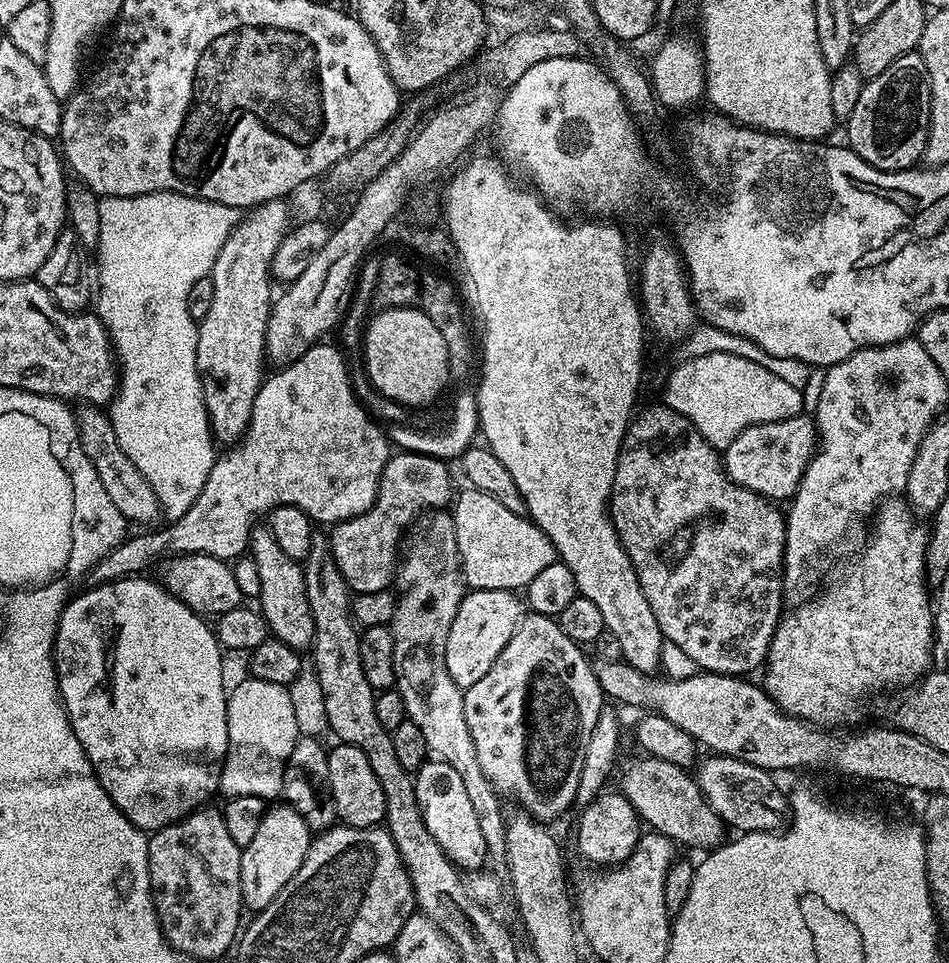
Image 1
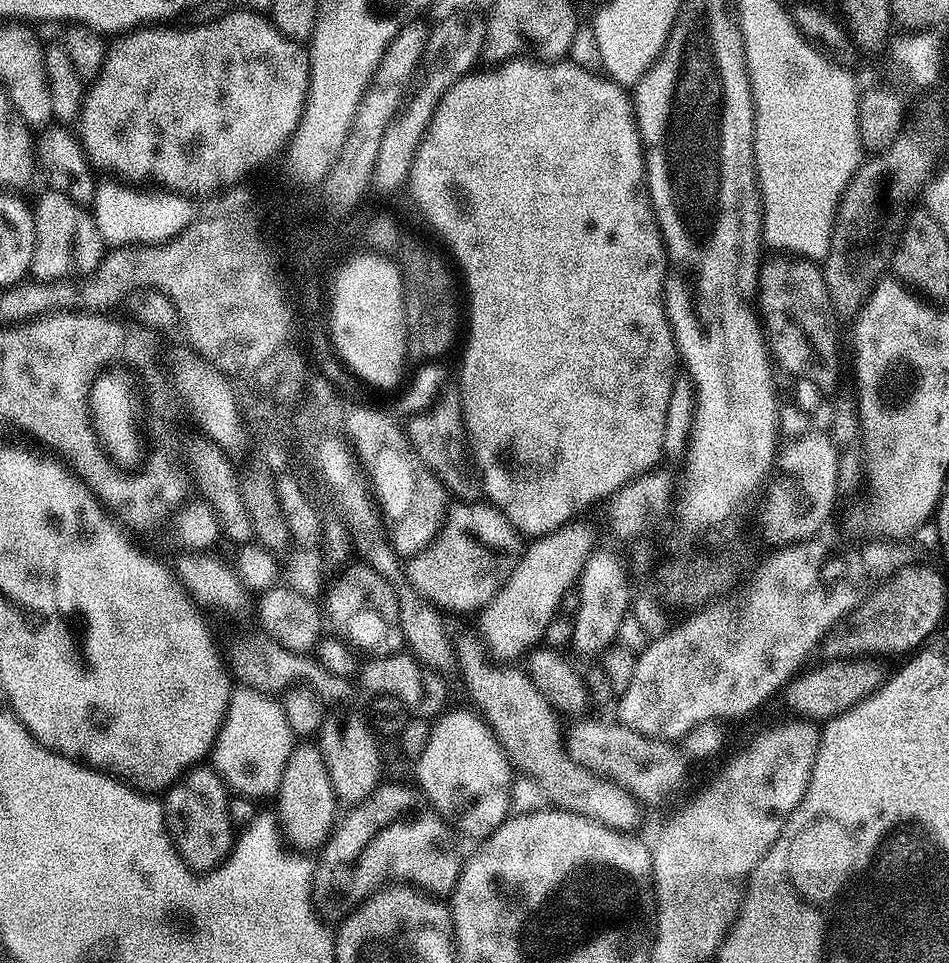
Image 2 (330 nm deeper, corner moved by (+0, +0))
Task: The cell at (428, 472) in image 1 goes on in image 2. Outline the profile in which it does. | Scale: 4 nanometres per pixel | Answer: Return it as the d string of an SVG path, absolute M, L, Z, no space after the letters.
M456 502L449 507L446 519L436 539L428 547L407 561L408 581L425 598L441 610L472 612L486 607L495 598L516 569L522 555L522 537L499 508L488 502Z

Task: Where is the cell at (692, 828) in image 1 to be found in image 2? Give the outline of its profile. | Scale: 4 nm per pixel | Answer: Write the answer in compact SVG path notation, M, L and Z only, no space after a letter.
M475 631L472 632L464 632L457 639L455 637L454 664L457 669L460 667L464 688L476 703L475 711L498 738L513 769L525 768L536 779L537 786L548 795L549 805L588 816L617 832L631 833L635 829L632 827L640 820L641 805L616 784L597 778L567 756L562 745L562 728L556 725L558 713L532 685L527 671L494 658L484 640Z

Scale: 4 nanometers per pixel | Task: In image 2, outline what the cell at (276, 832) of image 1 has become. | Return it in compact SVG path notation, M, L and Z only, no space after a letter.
M300 742L293 747L286 762L286 770L282 773L279 800L278 819L291 845L300 850L314 850L328 843L328 838L338 823L338 801L334 786L330 786L330 774L326 770L319 743Z

